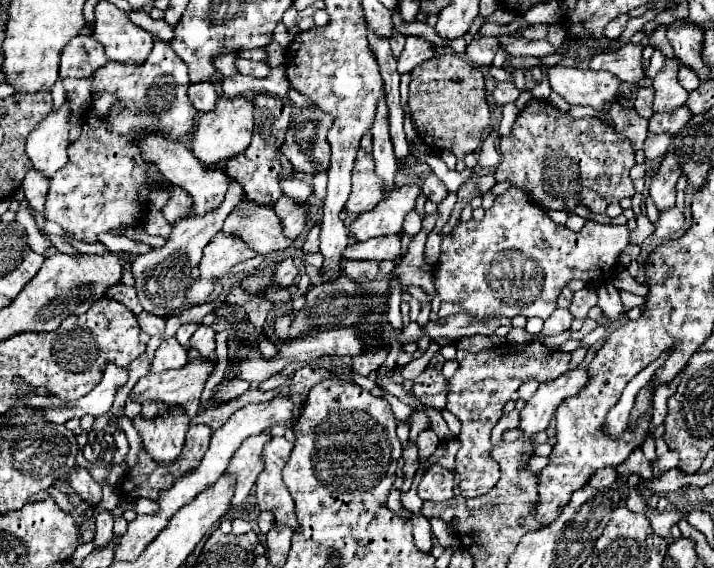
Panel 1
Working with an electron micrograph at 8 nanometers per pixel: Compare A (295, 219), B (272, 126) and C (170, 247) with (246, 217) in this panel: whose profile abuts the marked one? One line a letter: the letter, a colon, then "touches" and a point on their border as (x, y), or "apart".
A: touches (281, 224)
B: touches (258, 203)
C: touches (231, 212)

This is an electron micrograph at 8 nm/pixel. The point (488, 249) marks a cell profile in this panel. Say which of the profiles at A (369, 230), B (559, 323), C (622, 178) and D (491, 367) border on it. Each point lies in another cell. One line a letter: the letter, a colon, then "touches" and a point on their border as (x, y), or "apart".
A: apart
B: touches (552, 313)
C: touches (519, 187)
D: apart

